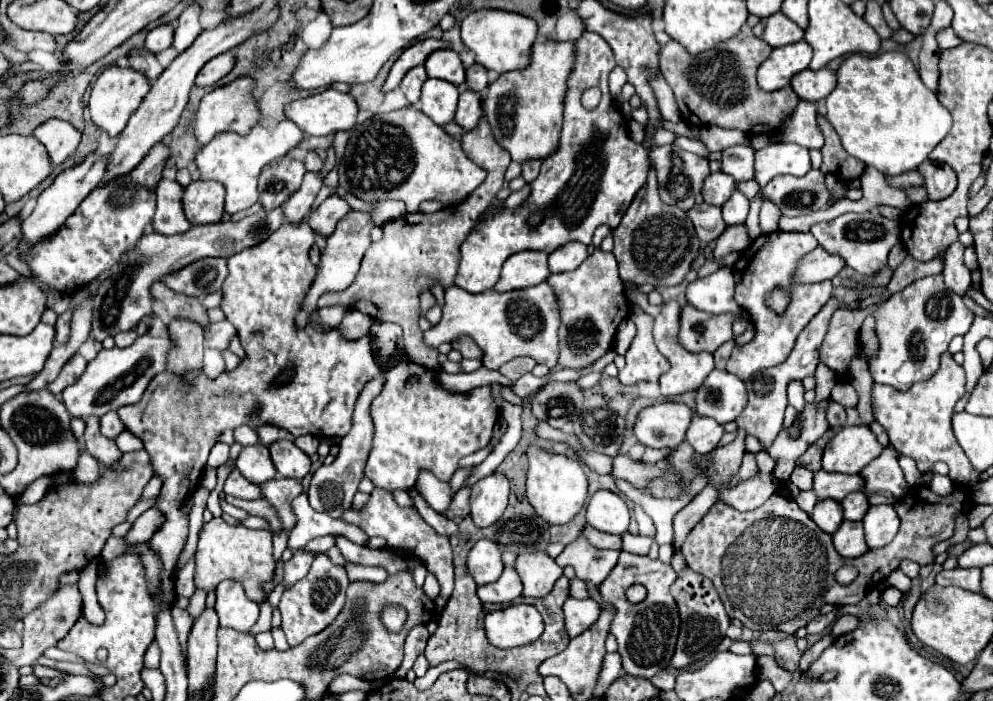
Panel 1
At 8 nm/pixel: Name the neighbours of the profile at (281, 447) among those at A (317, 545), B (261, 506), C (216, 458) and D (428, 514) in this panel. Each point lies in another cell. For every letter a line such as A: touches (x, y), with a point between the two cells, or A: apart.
A: apart
B: apart
C: apart
D: apart

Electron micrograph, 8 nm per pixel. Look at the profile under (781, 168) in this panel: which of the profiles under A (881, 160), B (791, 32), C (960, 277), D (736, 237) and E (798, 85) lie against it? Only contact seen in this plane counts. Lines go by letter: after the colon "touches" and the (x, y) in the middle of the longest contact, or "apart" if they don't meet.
A: apart
B: apart
C: apart
D: apart
E: apart

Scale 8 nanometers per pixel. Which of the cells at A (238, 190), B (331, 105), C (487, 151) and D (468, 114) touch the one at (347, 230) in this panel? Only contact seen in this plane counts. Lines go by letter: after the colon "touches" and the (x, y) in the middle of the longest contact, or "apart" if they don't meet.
A: apart
B: apart
C: touches (350, 283)
D: apart

